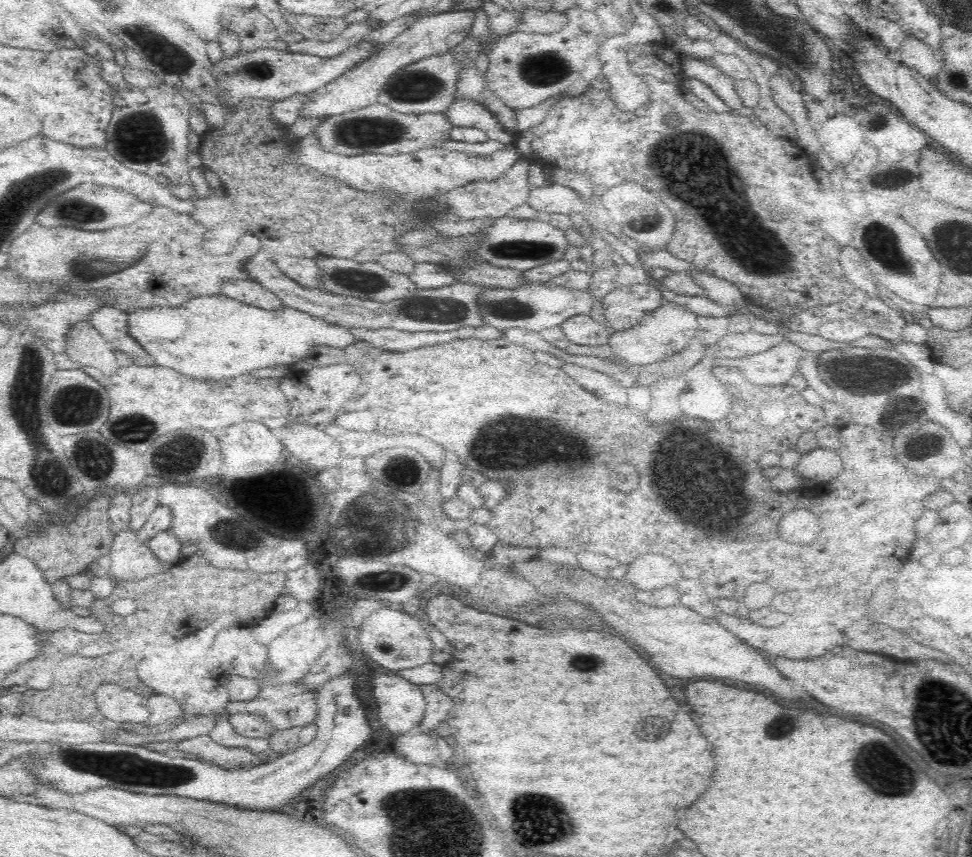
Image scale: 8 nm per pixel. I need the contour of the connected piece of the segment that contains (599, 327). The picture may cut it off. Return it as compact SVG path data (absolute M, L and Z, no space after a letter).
M578 314L561 324L566 338L579 345L608 345L612 329L608 325L596 322L588 314Z

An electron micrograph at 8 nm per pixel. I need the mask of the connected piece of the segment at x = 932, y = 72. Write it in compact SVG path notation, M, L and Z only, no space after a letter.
M906 34L899 50L890 51L890 59L894 63L917 70L924 78L934 80L934 82L945 64L942 52L930 49L916 36L909 34Z

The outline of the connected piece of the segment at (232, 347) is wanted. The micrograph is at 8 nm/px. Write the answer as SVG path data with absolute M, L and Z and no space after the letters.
M222 294L220 295L202 295L188 299L185 304L180 307L140 307L136 311L128 313L128 333L136 339L136 343L142 345L144 350L148 351L148 354L152 356L156 365L160 365L166 368L174 369L188 376L188 378L196 378L196 380L226 380L226 378L236 378L240 374L246 374L246 372L252 373L270 373L279 368L291 368L296 362L306 358L310 349L316 345L328 345L334 348L344 348L349 344L355 343L357 339L355 336L346 329L346 327L330 324L322 318L314 317L312 314L302 312L290 307L284 307L282 310L264 310L256 306L249 306L245 303L233 300Z

